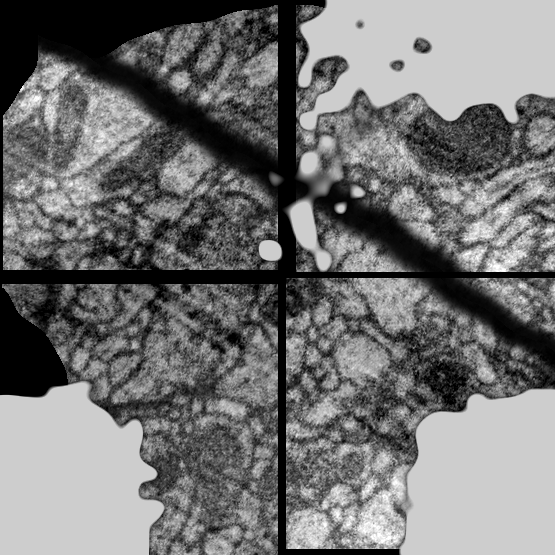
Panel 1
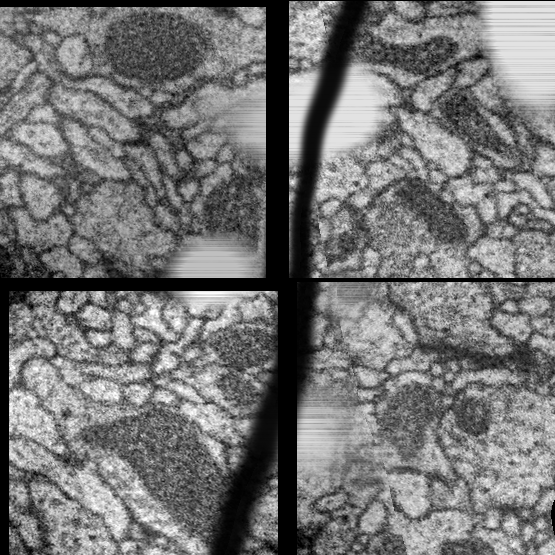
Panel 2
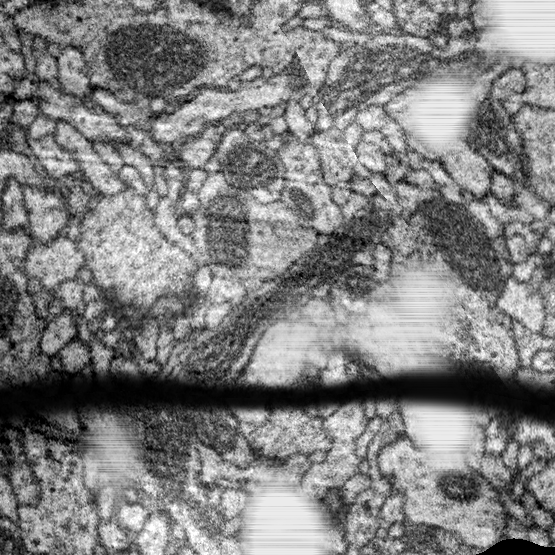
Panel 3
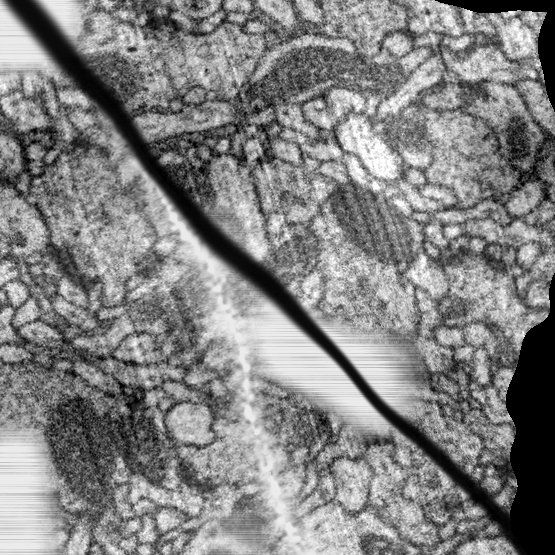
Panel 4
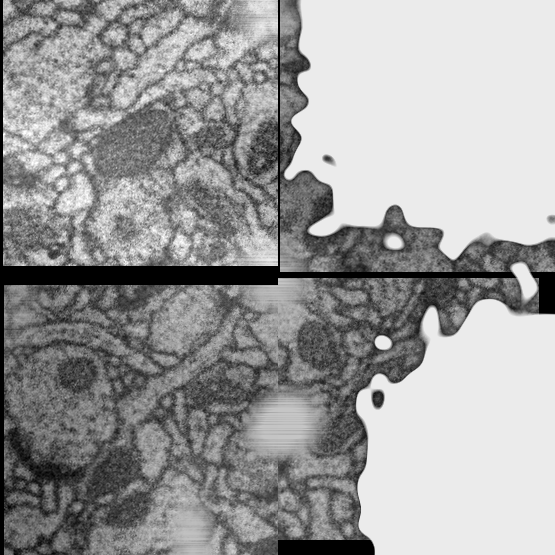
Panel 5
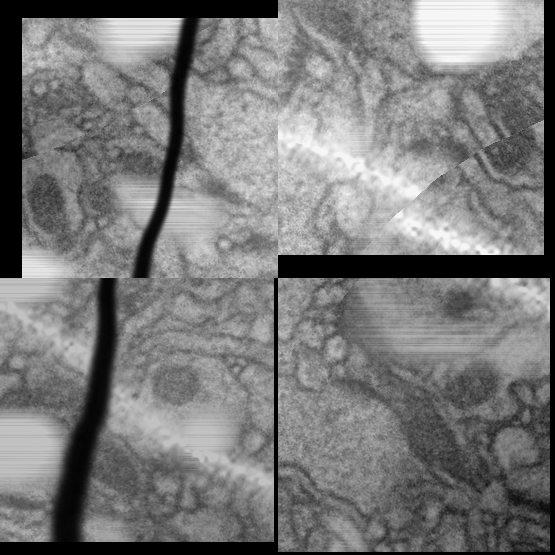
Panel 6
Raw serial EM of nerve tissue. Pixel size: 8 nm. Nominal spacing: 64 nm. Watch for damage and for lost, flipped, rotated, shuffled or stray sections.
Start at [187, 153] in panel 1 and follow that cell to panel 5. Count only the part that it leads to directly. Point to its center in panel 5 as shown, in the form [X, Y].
[152, 68]

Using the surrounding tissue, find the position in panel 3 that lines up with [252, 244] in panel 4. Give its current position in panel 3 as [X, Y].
[322, 210]

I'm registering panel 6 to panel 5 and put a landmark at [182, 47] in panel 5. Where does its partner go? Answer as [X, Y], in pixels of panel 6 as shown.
[139, 114]

